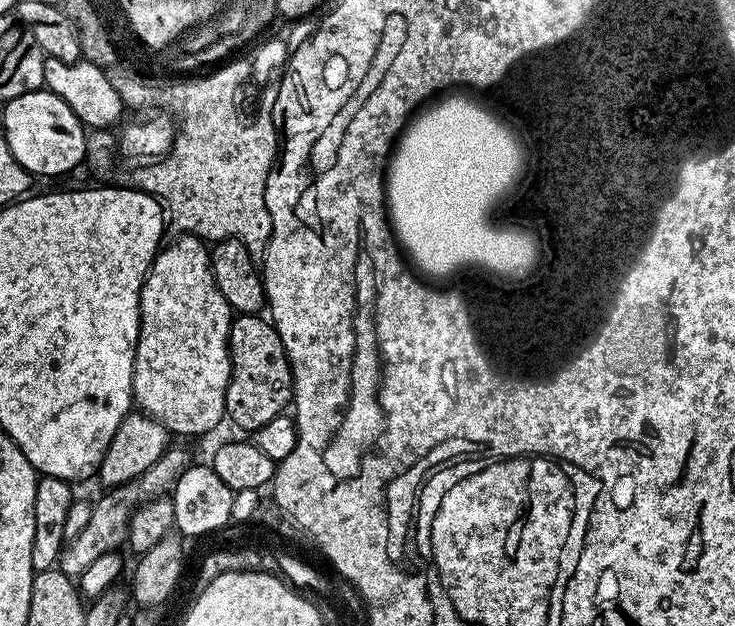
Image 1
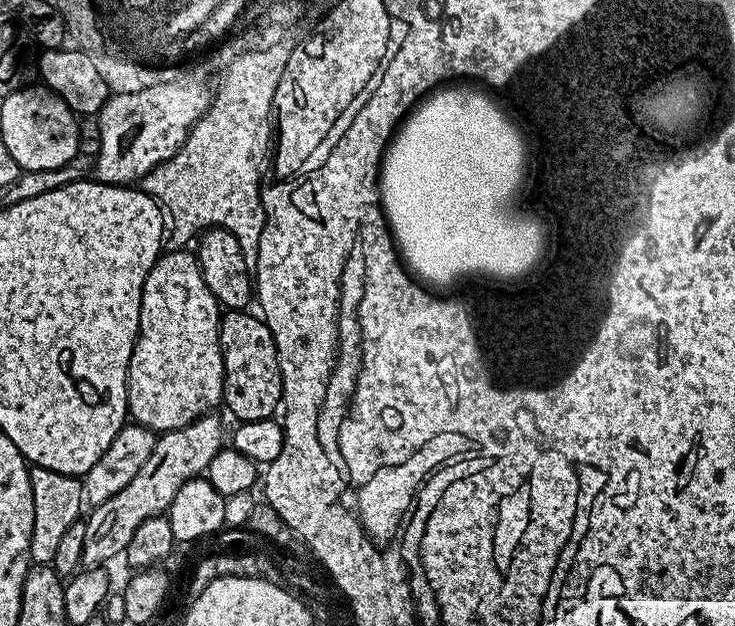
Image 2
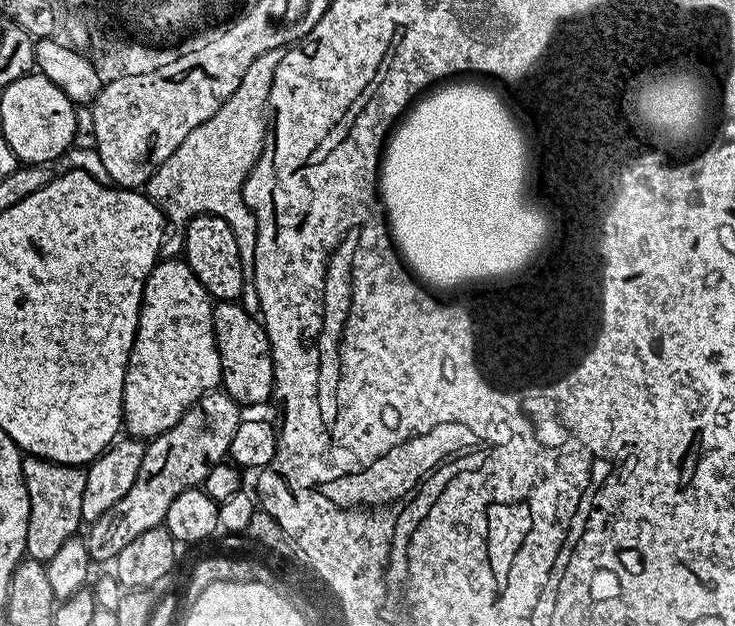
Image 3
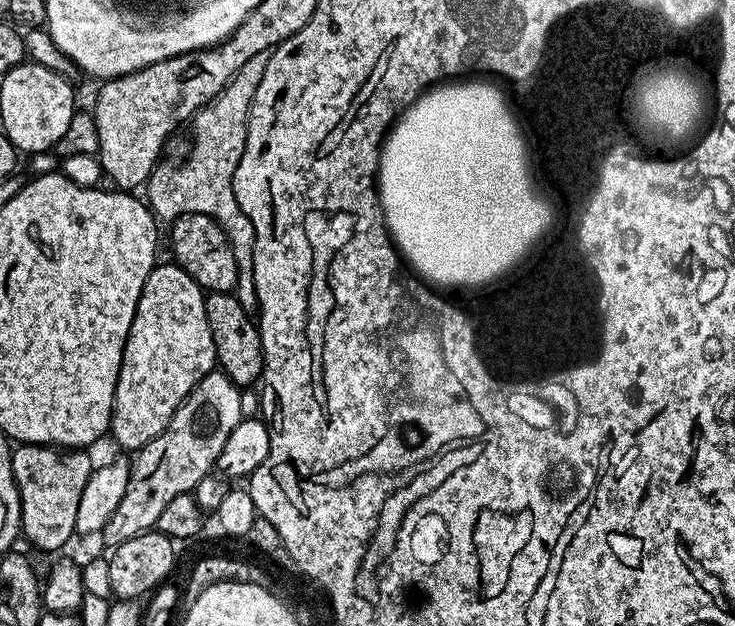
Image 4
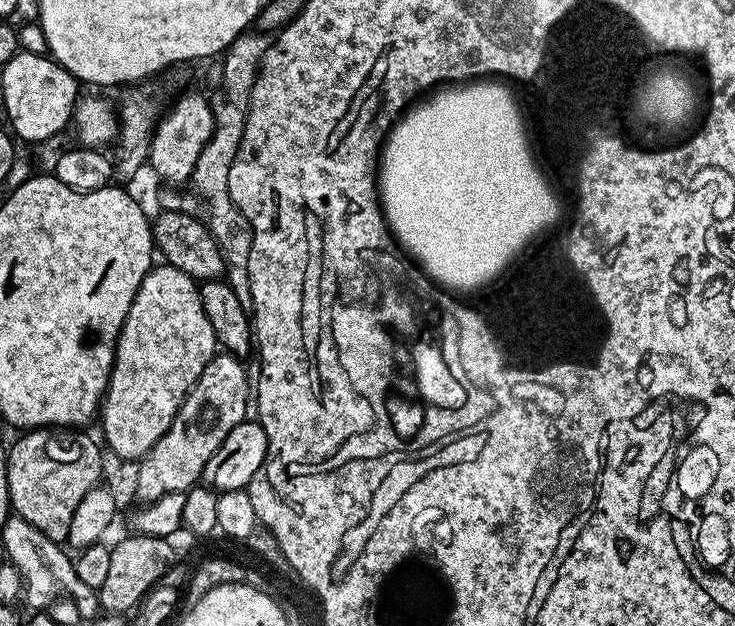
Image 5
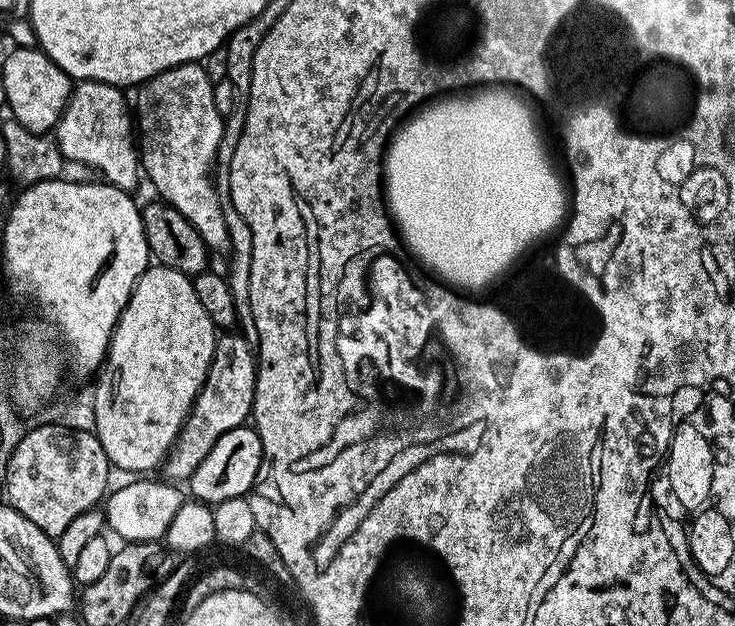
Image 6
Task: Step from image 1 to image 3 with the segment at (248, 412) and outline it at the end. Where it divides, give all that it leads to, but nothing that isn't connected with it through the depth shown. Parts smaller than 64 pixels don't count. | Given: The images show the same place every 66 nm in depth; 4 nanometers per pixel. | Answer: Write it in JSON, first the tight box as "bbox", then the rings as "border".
{"bbox":[212,300,274,406],"border":[[[222,300],[212,310],[212,329],[216,348],[220,351],[220,384],[237,406],[264,404],[274,396],[272,351],[263,323],[255,315],[252,317],[242,305],[240,302]]]}

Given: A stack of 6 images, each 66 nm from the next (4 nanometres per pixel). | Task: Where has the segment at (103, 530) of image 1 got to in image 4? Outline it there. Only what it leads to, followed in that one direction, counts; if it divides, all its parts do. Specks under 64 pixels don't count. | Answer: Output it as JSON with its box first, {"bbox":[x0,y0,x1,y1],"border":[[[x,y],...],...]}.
{"bbox":[102,372,242,549],"border":[[[225,372],[206,373],[196,383],[196,389],[178,406],[166,430],[135,453],[136,461],[133,459],[130,464],[126,494],[122,494],[118,510],[110,514],[110,522],[106,522],[102,533],[109,549],[155,529],[158,518],[162,518],[162,510],[166,510],[174,498],[195,493],[198,482],[215,469],[218,454],[222,454],[222,446],[226,446],[226,438],[230,438],[230,430],[234,430],[242,419],[240,392],[241,385],[235,384]]]}

